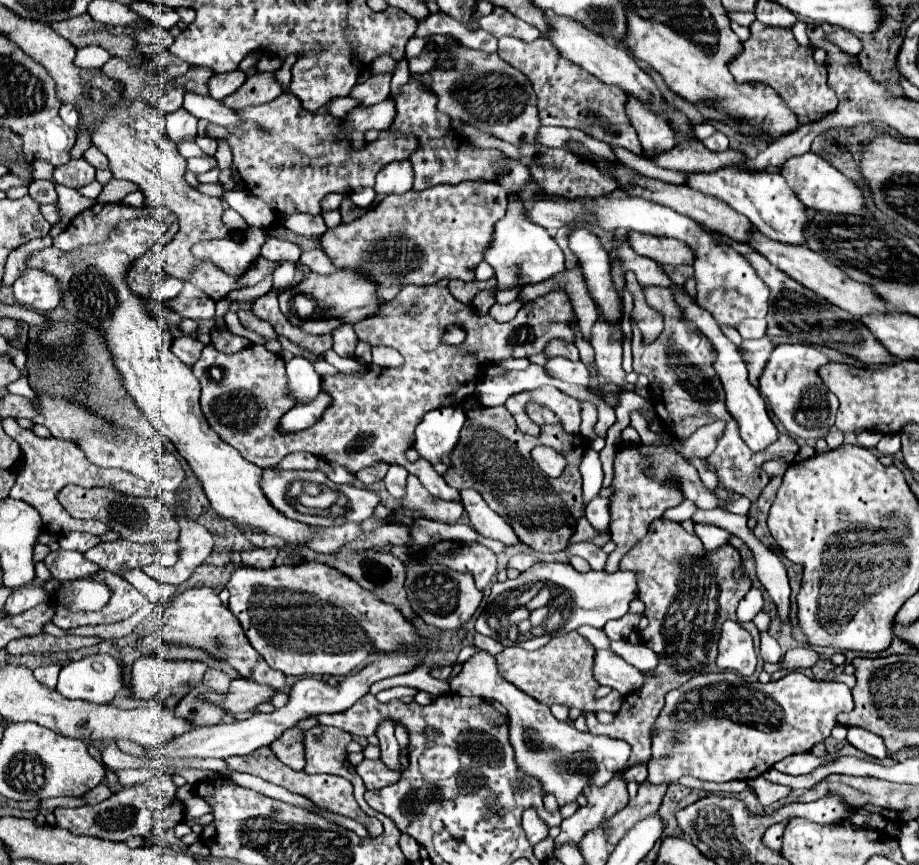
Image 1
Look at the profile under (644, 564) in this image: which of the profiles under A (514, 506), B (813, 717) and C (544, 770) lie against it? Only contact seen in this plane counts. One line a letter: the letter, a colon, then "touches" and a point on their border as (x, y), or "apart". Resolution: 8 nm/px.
A: apart
B: touches (664, 704)
C: touches (618, 739)

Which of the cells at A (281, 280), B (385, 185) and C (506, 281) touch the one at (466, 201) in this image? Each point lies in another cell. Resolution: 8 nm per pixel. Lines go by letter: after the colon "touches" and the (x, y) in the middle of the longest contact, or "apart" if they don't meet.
A: apart
B: touches (395, 194)
C: touches (493, 229)

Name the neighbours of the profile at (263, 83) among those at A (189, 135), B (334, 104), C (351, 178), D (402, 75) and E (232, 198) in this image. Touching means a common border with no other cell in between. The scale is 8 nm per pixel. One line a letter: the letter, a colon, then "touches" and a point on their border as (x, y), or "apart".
A: apart
B: apart
C: touches (260, 104)
D: apart
E: apart

